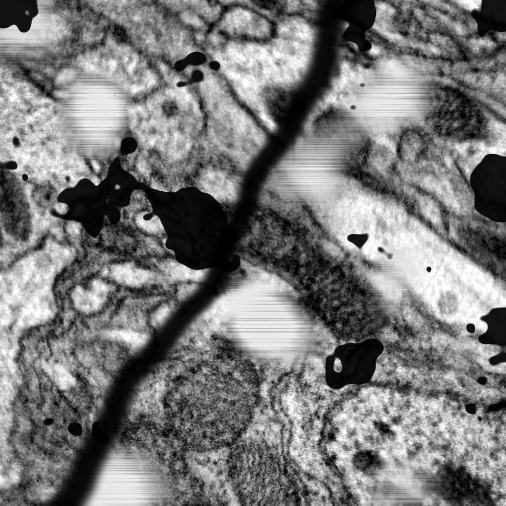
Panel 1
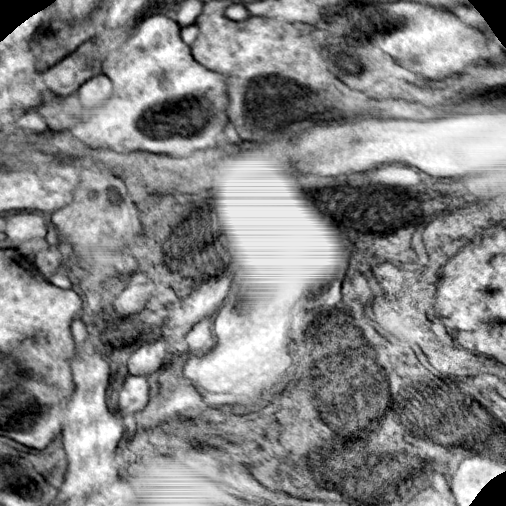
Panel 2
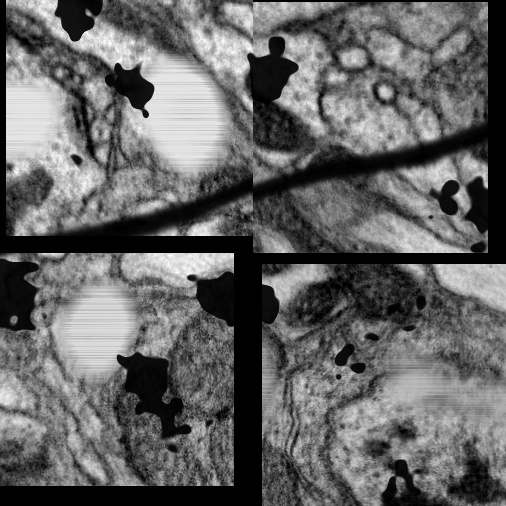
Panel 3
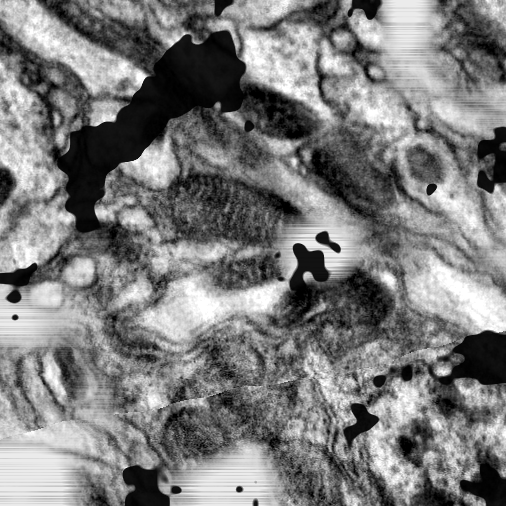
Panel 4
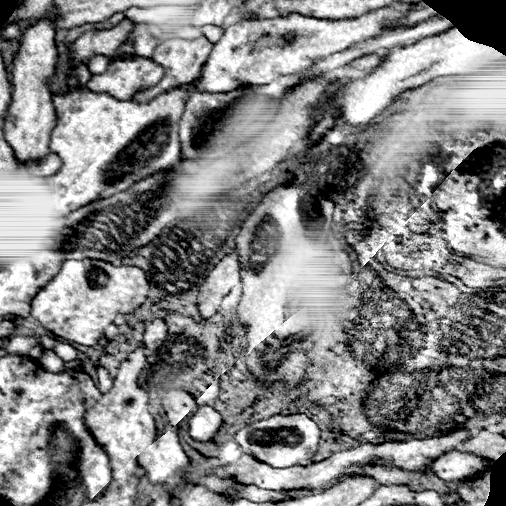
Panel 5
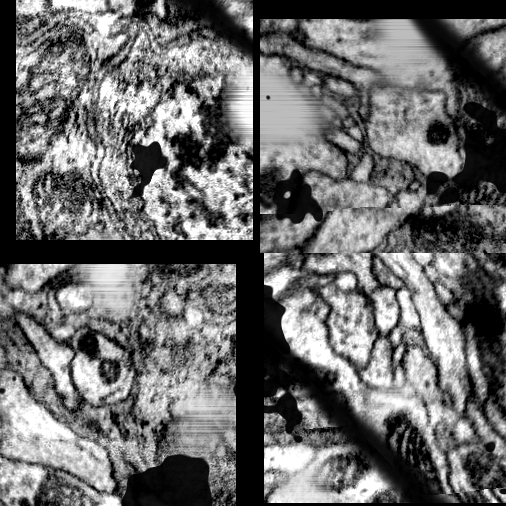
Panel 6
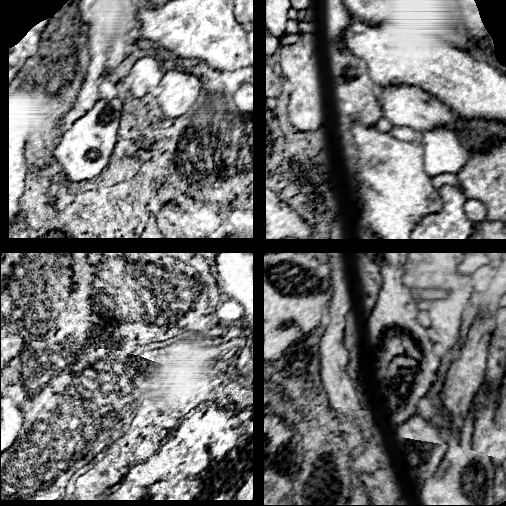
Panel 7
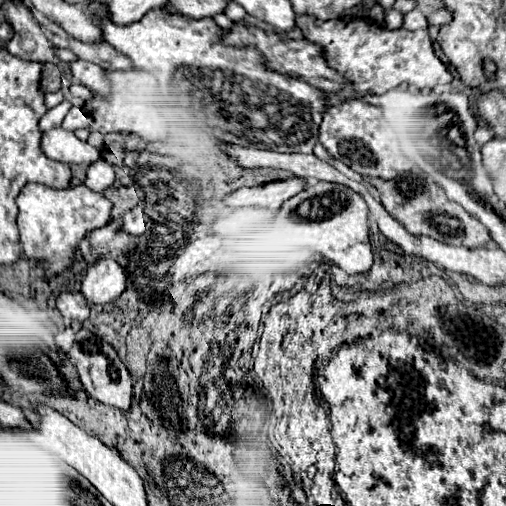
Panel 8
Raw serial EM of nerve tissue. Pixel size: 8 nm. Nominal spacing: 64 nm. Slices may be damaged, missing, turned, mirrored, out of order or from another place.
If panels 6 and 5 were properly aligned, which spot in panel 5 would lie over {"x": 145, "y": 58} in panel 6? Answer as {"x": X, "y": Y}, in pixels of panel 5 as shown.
{"x": 363, "y": 236}

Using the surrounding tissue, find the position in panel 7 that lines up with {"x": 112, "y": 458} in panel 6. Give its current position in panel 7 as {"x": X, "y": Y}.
{"x": 16, "y": 198}

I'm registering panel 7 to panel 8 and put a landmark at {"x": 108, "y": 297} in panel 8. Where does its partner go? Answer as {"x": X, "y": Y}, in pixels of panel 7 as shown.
{"x": 166, "y": 105}

